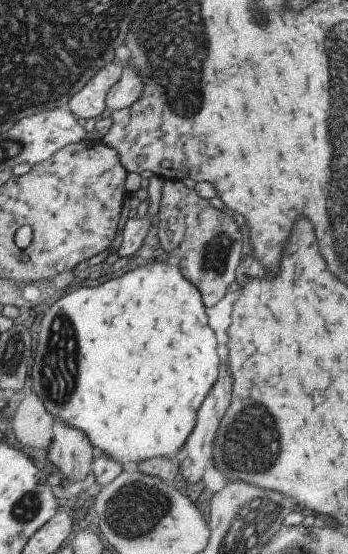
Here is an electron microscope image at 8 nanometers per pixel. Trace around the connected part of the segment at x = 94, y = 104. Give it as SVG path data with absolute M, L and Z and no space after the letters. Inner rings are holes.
M110 62L102 72L98 72L90 84L81 90L70 104L70 109L78 117L92 120L106 112L108 108L108 94L124 78L125 65L121 62Z

